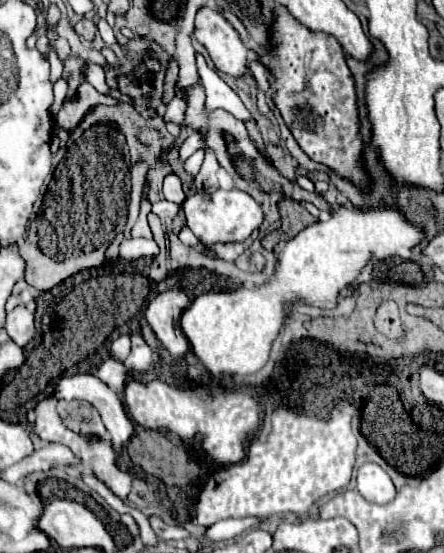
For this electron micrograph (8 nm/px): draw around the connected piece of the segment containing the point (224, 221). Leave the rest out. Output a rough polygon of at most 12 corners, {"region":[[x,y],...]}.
{"region":[[236,175],[183,201],[201,243],[243,241],[265,211]]}

